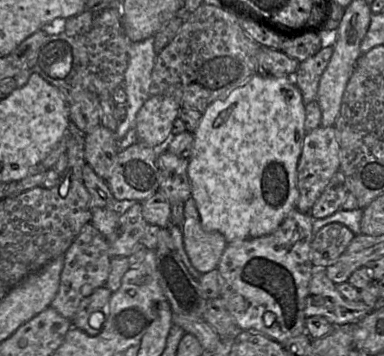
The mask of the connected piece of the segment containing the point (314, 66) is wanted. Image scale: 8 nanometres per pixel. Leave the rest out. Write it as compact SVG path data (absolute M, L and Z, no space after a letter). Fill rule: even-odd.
M329 46L322 48L314 56L300 62L296 71L296 86L301 91L304 105L316 100L320 78L332 54L333 46Z

